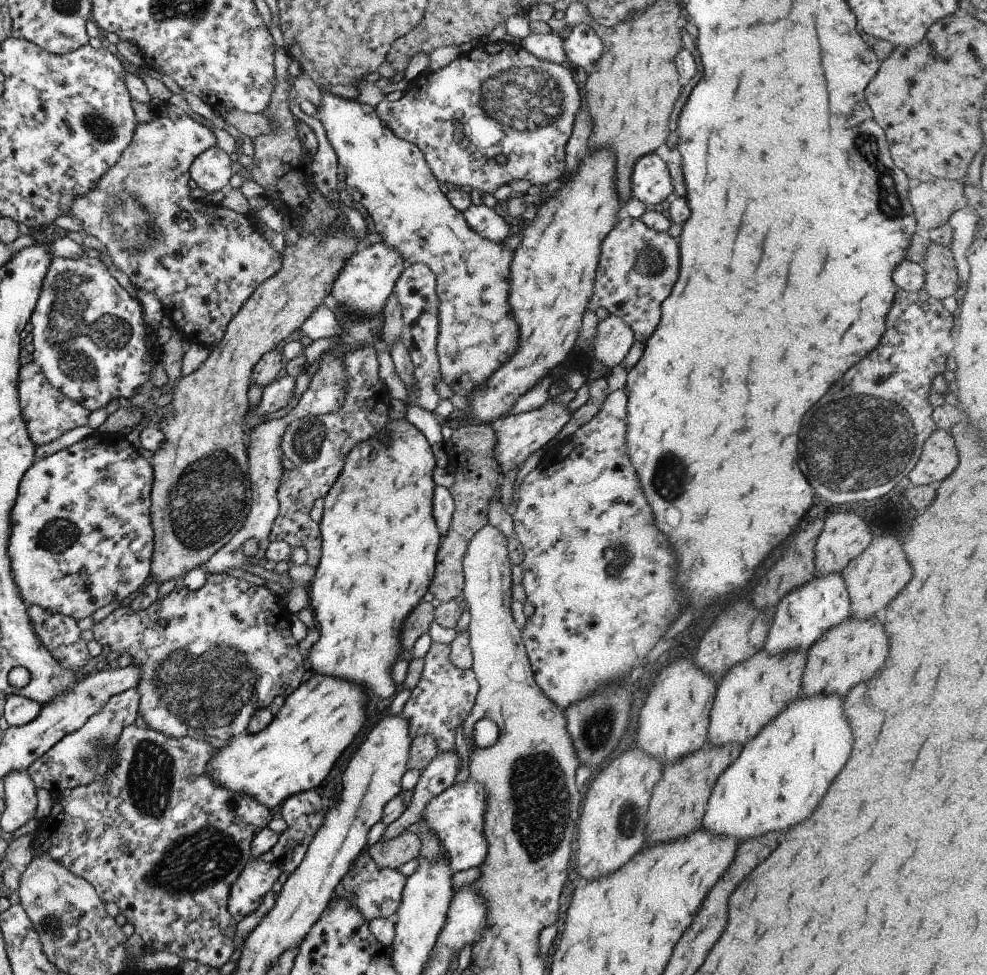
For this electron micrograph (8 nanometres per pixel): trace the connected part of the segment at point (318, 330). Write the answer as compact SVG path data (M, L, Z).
M328 302L317 306L300 328L304 336L311 338L312 341L320 338L339 337L342 334L338 316Z

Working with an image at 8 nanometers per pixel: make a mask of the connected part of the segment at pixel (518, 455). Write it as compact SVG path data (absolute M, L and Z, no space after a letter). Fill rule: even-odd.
M548 399L537 410L531 410L531 412L523 414L513 414L513 416L507 416L507 418L499 418L489 424L496 439L493 457L496 459L502 474L513 469L518 470L531 454L543 449L544 445L560 432L571 416L572 412L567 405L557 404L557 402Z

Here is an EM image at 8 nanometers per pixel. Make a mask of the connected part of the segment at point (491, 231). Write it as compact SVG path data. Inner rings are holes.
M477 199L462 212L462 216L472 232L493 243L502 242L514 230L514 225L505 223L504 218Z

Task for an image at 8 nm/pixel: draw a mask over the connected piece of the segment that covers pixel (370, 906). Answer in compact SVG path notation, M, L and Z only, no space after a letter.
M363 850L352 868L342 877L333 898L348 897L348 904L352 905L367 923L375 918L388 919L396 912L405 882L406 878L396 869L378 867L366 850Z

